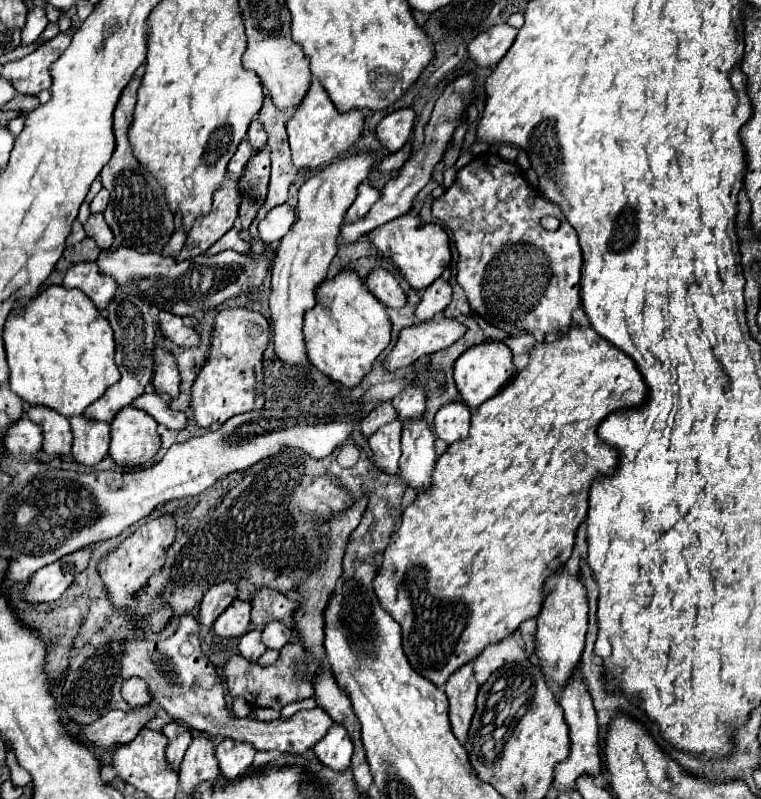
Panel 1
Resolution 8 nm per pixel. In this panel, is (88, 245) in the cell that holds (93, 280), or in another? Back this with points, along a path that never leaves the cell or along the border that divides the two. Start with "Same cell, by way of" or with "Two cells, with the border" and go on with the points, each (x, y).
Two cells, with the border (65, 272), (66, 270), (69, 270), (69, 267), (72, 267), (75, 263), (93, 262), (97, 260)

